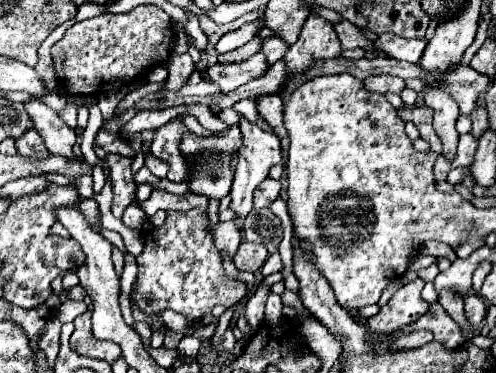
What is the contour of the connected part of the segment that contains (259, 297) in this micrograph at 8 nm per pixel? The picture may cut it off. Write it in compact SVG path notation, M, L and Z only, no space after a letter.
M260 284L256 288L256 292L248 298L246 318L248 318L248 324L250 324L252 332L256 332L264 324L264 306L266 306L268 294L270 294L270 286L268 284Z

